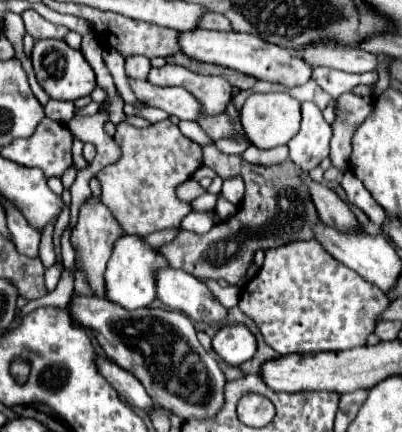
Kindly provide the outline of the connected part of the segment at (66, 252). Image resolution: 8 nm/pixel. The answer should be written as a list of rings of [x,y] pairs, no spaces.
[[[67,226],[61,237],[61,255],[64,264],[64,269],[66,270],[72,269],[75,262],[75,251],[73,247],[70,246],[69,239],[71,231],[72,229]]]

